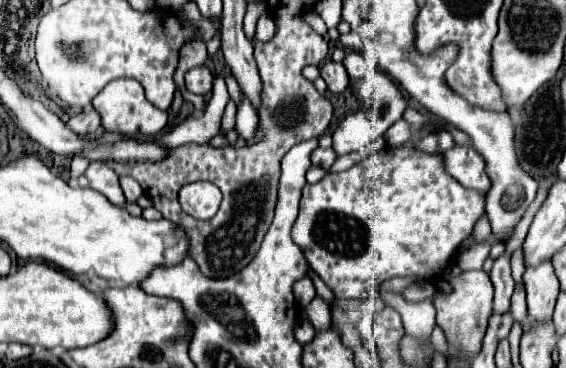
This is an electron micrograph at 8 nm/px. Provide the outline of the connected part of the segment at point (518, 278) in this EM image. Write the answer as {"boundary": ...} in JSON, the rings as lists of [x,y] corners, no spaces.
{"boundary":[[[518,249],[512,255],[512,277],[518,285],[522,285],[522,275],[524,275],[524,261],[522,261],[522,249]]]}

